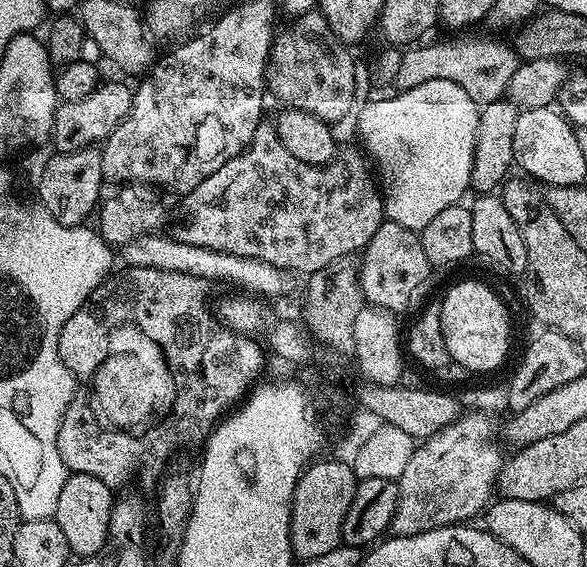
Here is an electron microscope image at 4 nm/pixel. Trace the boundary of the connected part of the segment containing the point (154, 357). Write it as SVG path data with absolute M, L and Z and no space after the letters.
M134 331L114 335L114 355L110 355L106 367L98 371L98 411L102 411L106 419L114 419L114 423L138 423L138 419L146 419L154 407L170 403L170 374L164 366L164 358L159 358L161 352L161 347L151 345L147 336L134 335Z

